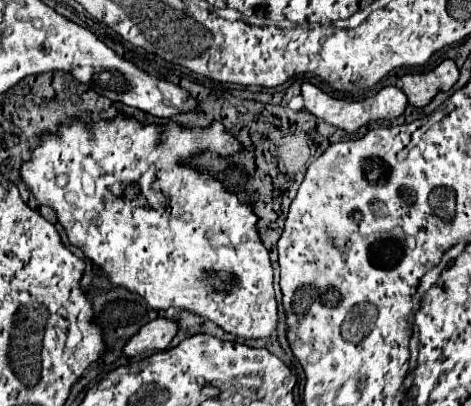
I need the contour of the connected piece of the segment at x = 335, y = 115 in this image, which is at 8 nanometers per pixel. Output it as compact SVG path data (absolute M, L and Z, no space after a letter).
M302 83L302 97L304 97L304 107L312 115L316 115L318 119L326 121L328 125L334 125L338 129L344 129L346 133L354 133L360 127L368 125L370 121L400 117L404 113L404 109L406 109L406 103L408 103L406 95L398 87L394 87L394 85L388 85L388 87L380 89L376 95L372 95L368 99L362 99L362 101L346 101L346 99L334 99L330 95L326 95L322 89L318 89L312 83Z

